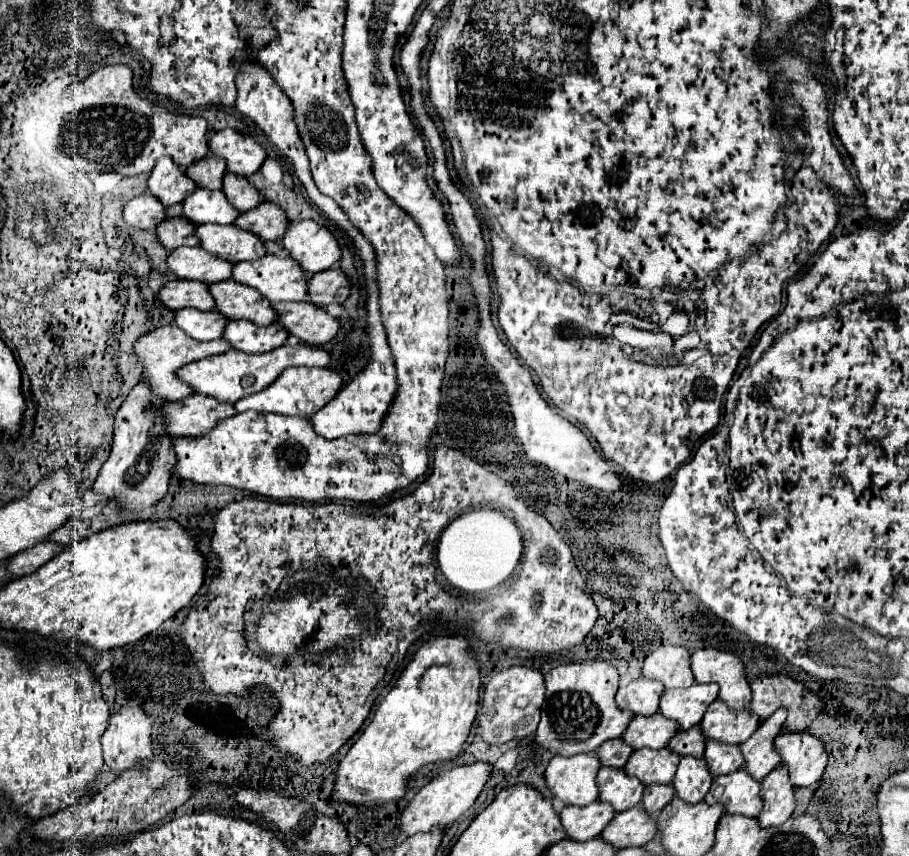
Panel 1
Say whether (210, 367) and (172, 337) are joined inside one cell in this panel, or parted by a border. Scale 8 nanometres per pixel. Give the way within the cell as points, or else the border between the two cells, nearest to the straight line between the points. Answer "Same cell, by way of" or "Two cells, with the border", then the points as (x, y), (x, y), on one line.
Two cells, with the border (193, 393), (192, 387), (182, 382), (177, 377), (176, 372), (182, 366), (190, 364), (190, 362), (224, 354), (224, 352), (228, 352), (231, 349)

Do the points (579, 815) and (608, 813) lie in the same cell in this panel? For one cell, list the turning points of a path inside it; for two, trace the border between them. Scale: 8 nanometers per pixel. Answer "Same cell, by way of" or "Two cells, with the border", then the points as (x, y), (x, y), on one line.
Same cell, by way of (603, 808)

